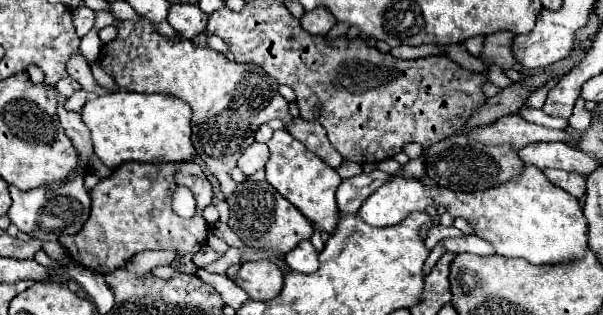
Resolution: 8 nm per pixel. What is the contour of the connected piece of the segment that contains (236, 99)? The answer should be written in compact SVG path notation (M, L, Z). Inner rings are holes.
M140 18L136 22L120 20L116 22L118 34L112 42L104 44L98 56L100 66L114 78L114 82L130 92L164 92L172 94L180 100L184 100L192 108L192 142L198 152L198 156L206 162L210 172L218 178L224 196L232 194L236 188L236 182L228 176L228 172L236 166L240 154L254 142L256 130L266 124L272 118L280 118L284 124L290 124L290 112L288 112L288 100L284 100L278 94L278 82L268 76L260 66L256 64L238 64L224 58L224 54L214 52L204 46L196 46L190 40L184 38L164 38L156 32L154 24L150 24L146 18Z

